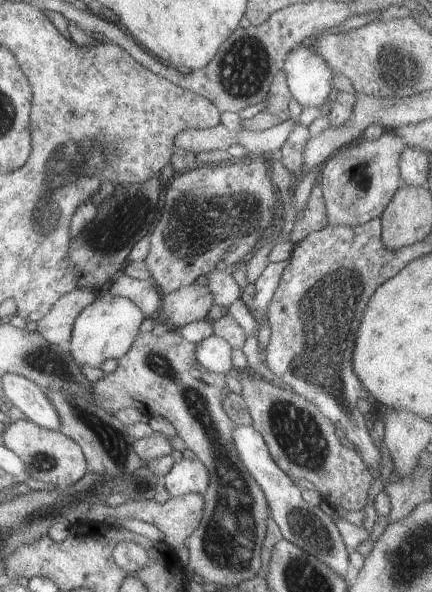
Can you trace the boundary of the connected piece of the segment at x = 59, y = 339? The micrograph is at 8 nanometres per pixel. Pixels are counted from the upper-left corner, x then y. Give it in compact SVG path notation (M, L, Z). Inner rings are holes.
M76 288L56 301L54 307L37 322L37 332L48 343L60 346L71 341L71 331L80 312L98 296L96 290Z

